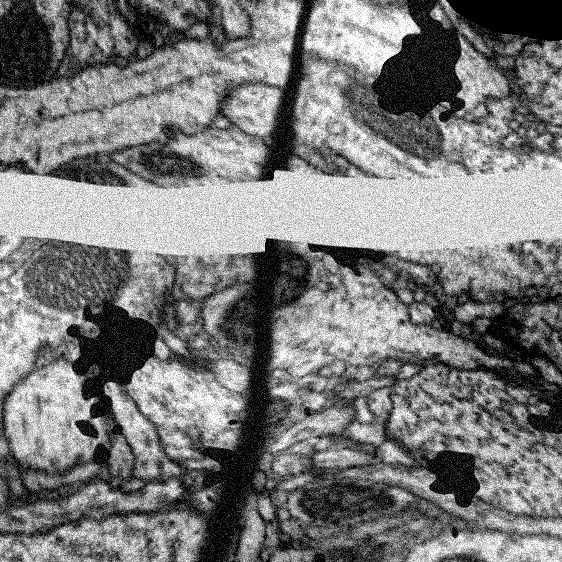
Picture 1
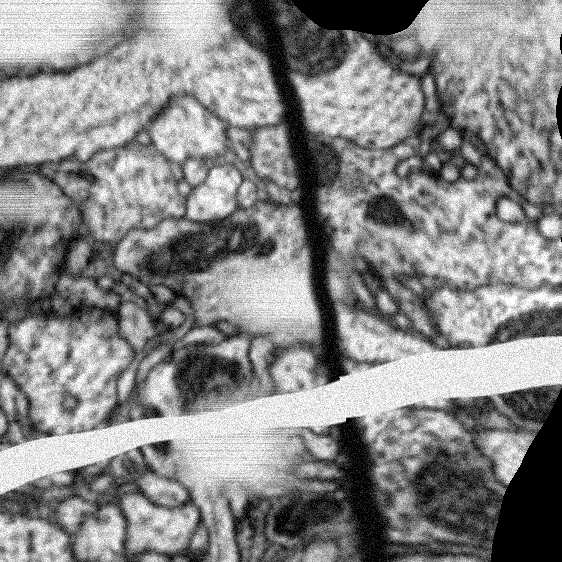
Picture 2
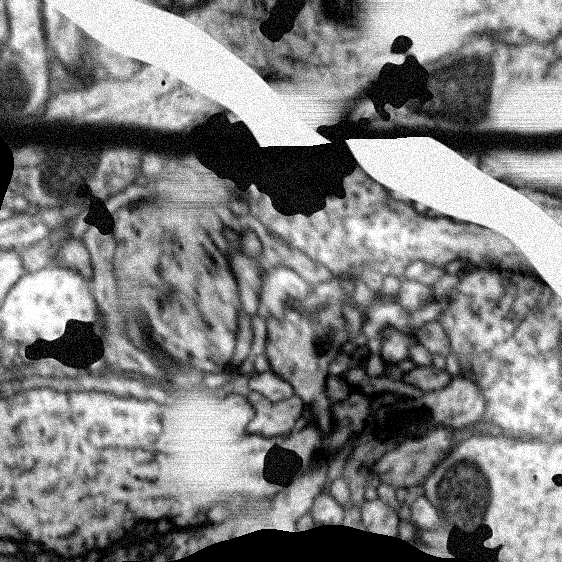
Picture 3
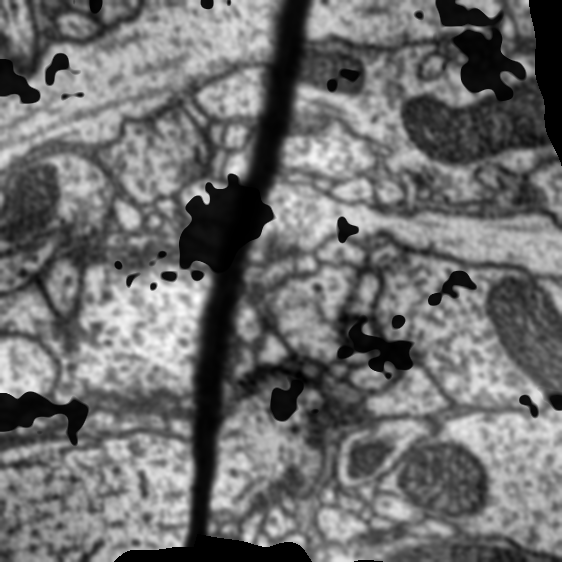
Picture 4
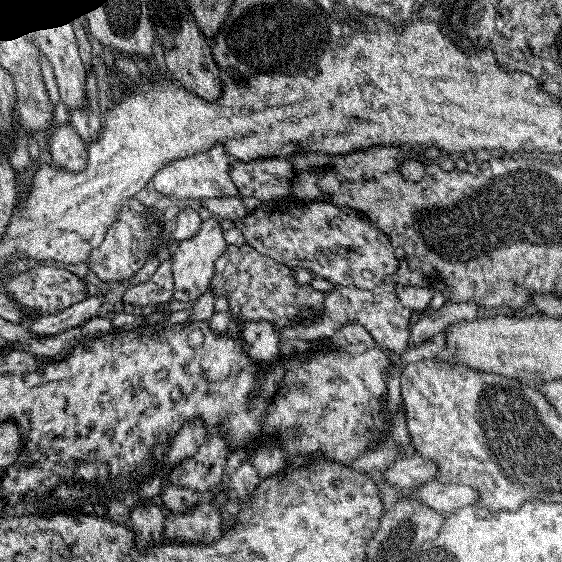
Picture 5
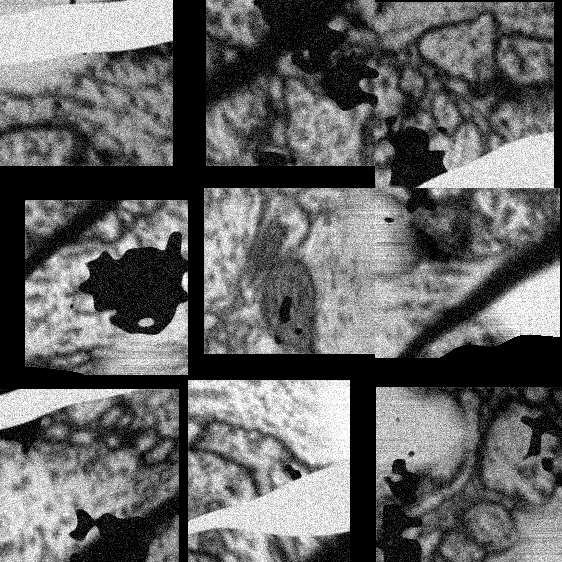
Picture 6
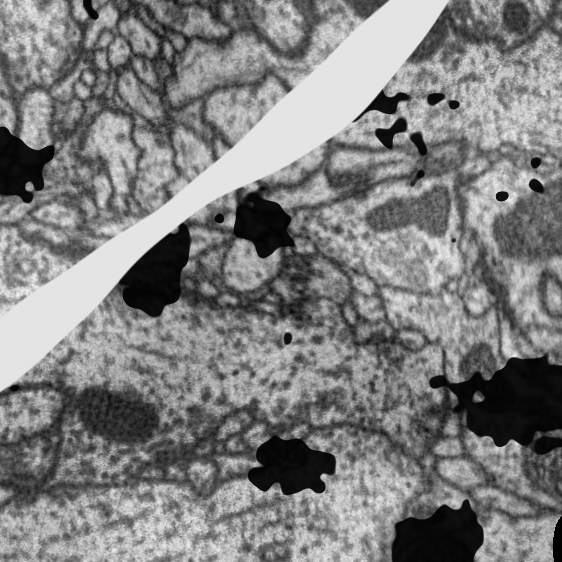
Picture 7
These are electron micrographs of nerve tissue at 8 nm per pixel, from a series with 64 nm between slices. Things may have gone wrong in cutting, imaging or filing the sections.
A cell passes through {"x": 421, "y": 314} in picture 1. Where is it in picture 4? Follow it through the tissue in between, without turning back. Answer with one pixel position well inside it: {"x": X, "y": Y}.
{"x": 390, "y": 194}

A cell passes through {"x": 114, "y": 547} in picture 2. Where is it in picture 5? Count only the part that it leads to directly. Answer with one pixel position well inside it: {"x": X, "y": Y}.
{"x": 147, "y": 519}

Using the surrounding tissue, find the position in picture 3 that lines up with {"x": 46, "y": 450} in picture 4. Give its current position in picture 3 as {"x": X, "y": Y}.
{"x": 69, "y": 402}

